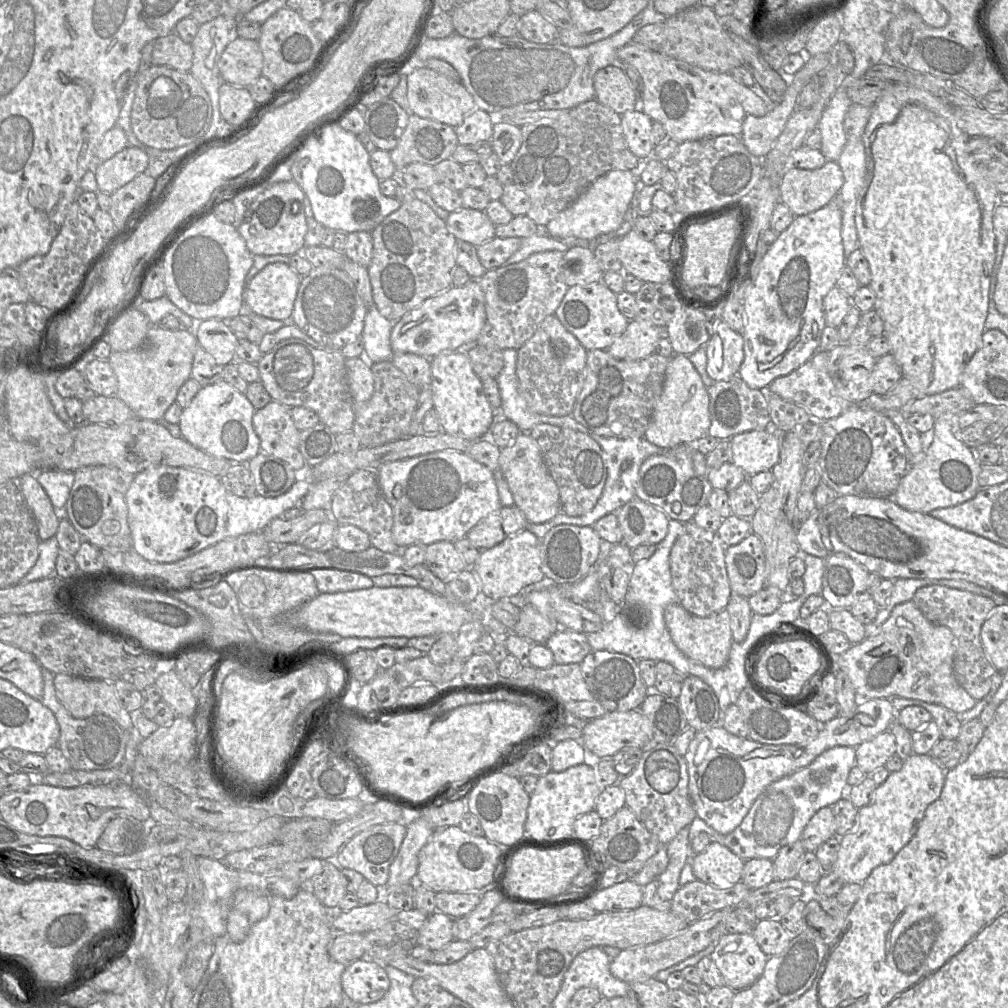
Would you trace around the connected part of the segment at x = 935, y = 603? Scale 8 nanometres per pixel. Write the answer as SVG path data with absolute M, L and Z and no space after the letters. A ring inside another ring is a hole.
M942 585L920 587L915 592L912 601L930 622L946 626L952 631L956 637L956 651L953 659L954 676L975 701L983 699L990 691L993 676L997 672L981 642L981 628L996 606L994 601L969 591Z

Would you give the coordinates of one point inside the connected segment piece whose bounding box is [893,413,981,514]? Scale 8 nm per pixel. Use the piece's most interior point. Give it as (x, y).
(947, 476)

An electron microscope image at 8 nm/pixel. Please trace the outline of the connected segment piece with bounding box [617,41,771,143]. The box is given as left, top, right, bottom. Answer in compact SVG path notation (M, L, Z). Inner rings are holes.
M632 41L617 51L617 58L624 64L634 66L643 79L644 87L640 97L638 97L637 109L647 114L653 121L660 122L667 136L678 143L720 135L741 136L746 116L762 117L770 111L770 105L757 95L751 87L744 86L736 81L730 73L706 71Z

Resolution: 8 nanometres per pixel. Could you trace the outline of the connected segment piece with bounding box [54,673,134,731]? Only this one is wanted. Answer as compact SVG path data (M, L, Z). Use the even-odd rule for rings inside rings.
M58 673L54 675L54 689L59 702L74 718L104 714L124 730L134 729L133 716L119 702L114 682Z

